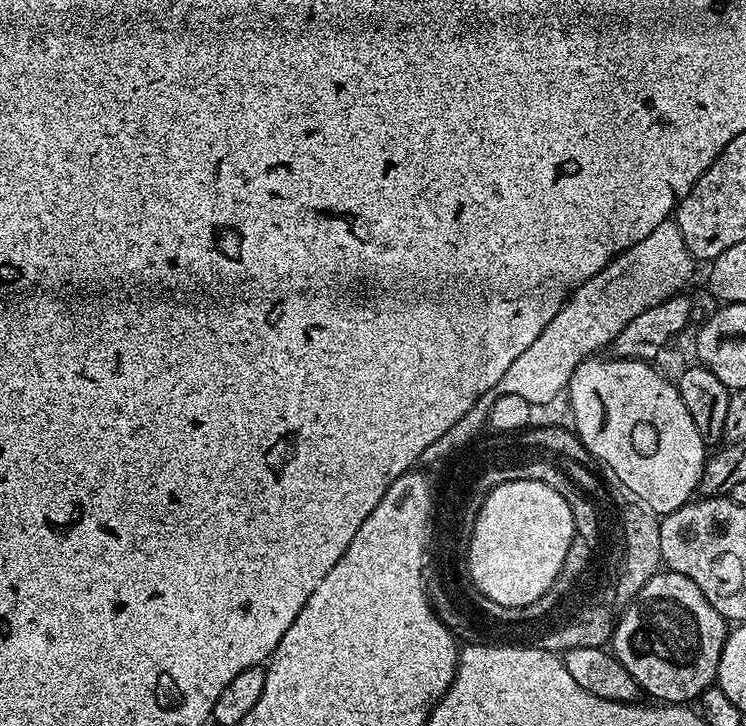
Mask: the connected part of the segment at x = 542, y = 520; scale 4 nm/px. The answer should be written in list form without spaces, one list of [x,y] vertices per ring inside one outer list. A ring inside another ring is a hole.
[[[508,480],[504,484],[498,485],[485,497],[477,514],[476,523],[473,526],[472,536],[469,538],[468,568],[473,589],[481,591],[486,597],[492,598],[494,602],[501,603],[504,607],[524,607],[528,603],[534,602],[542,597],[542,594],[546,594],[550,590],[551,584],[558,578],[566,560],[566,552],[576,536],[576,527],[574,526],[574,518],[570,514],[570,506],[566,502],[566,498],[562,498],[562,494],[558,494],[558,491],[551,489],[550,486],[544,485],[542,482],[536,481]]]

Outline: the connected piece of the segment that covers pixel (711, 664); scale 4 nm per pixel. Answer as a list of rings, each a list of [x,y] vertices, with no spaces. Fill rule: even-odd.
[[[661,570],[657,572],[654,578],[650,578],[650,582],[646,582],[646,586],[642,586],[642,590],[632,600],[632,603],[623,609],[624,612],[620,616],[620,621],[616,624],[616,629],[610,632],[610,651],[612,655],[618,658],[618,662],[622,662],[622,666],[626,666],[626,670],[635,682],[641,688],[641,691],[650,697],[653,701],[661,704],[683,704],[699,701],[700,696],[706,689],[716,684],[716,671],[718,670],[718,662],[722,658],[722,646],[726,642],[730,631],[729,621],[725,620],[722,614],[718,614],[718,610],[714,610],[714,606],[710,606],[710,602],[706,602],[706,594],[702,594],[702,590],[698,590],[698,586],[694,586],[694,582],[690,582],[690,578],[686,578],[682,574],[671,570]]]

